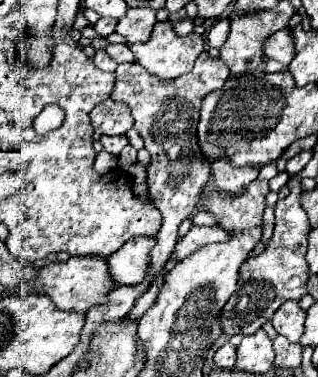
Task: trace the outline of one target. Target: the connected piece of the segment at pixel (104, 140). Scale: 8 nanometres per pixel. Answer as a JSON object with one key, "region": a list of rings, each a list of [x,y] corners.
{"region":[[[123,134],[123,136],[115,136],[115,138],[111,138],[111,136],[101,136],[101,144],[105,146],[107,152],[111,152],[113,156],[119,156],[119,152],[129,144],[129,140],[127,140],[125,134]]]}

